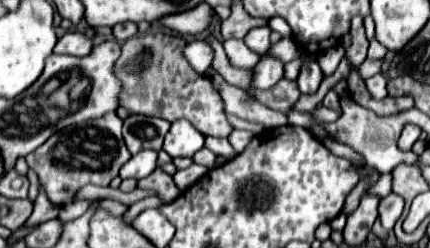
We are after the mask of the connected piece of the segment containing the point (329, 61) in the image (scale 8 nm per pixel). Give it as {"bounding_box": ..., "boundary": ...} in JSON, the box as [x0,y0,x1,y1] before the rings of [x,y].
{"bounding_box":[317,45,345,75],"boundary":[[[337,45],[337,47],[331,47],[331,49],[323,51],[323,53],[319,53],[317,61],[319,61],[319,67],[321,67],[323,75],[333,75],[333,71],[337,69],[339,61],[343,59],[343,55],[345,55],[343,45]]]}

